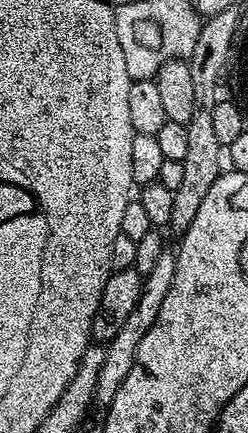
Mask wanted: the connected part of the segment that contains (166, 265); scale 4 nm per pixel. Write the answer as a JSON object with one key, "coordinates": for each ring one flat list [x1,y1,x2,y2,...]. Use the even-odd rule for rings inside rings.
{"coordinates":[[167,248,159,256,155,268,151,268,151,272,144,275,139,304,135,304,135,309,132,310,131,316,127,316,123,328,119,328,117,335,105,346,103,368,99,368,99,380,93,393,98,407,101,405,101,408,108,408,112,404,115,392,123,384,123,380,127,380,127,372,131,372,131,368,137,363,139,344,143,340,143,336,147,336,147,332,155,324,159,308,171,288,171,280,175,276,176,267,177,255,172,249]]}

